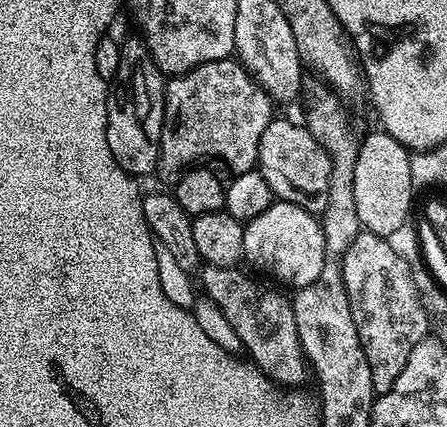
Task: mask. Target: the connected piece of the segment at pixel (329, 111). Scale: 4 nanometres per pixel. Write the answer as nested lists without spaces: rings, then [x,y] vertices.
[[[307,84],[304,89],[304,101],[306,97],[304,124],[307,131],[316,139],[316,143],[320,143],[320,147],[324,147],[324,151],[332,163],[332,175],[328,183],[328,207],[321,210],[320,222],[327,254],[331,258],[338,259],[348,251],[352,239],[356,239],[356,235],[360,232],[355,196],[353,195],[353,172],[356,170],[360,137],[359,134],[354,134],[354,125],[350,122],[350,117],[346,114],[341,99],[338,98],[341,96],[330,85],[317,84]]]

